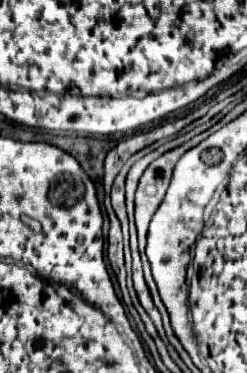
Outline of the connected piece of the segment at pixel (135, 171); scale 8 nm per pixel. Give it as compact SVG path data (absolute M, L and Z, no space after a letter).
M158 147L158 149L154 149L152 153L148 153L148 155L144 155L142 159L138 159L132 167L130 167L130 171L128 171L128 177L126 177L126 203L128 203L128 211L134 211L134 191L136 191L136 185L138 185L138 179L140 179L140 175L142 175L142 171L156 159L156 157L160 157L164 153L164 147Z

